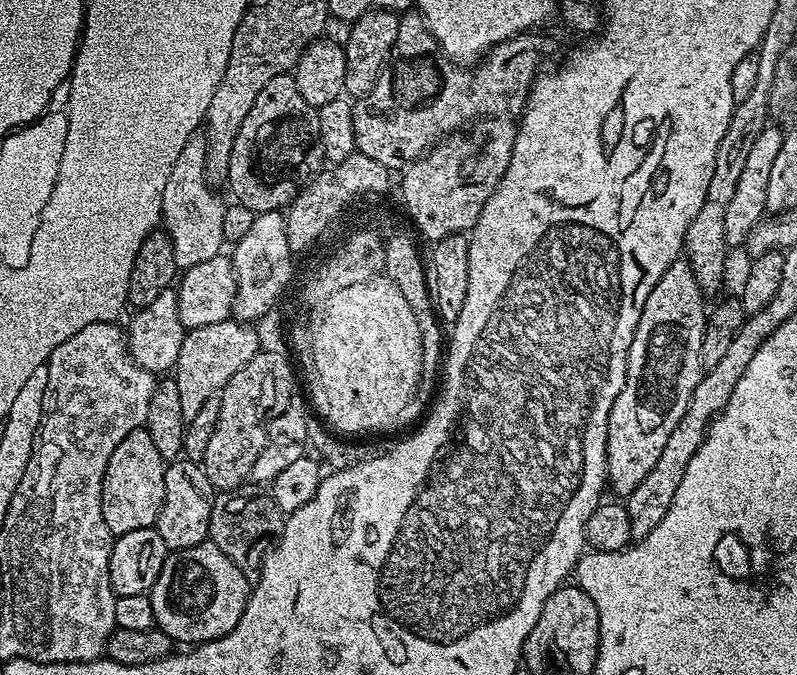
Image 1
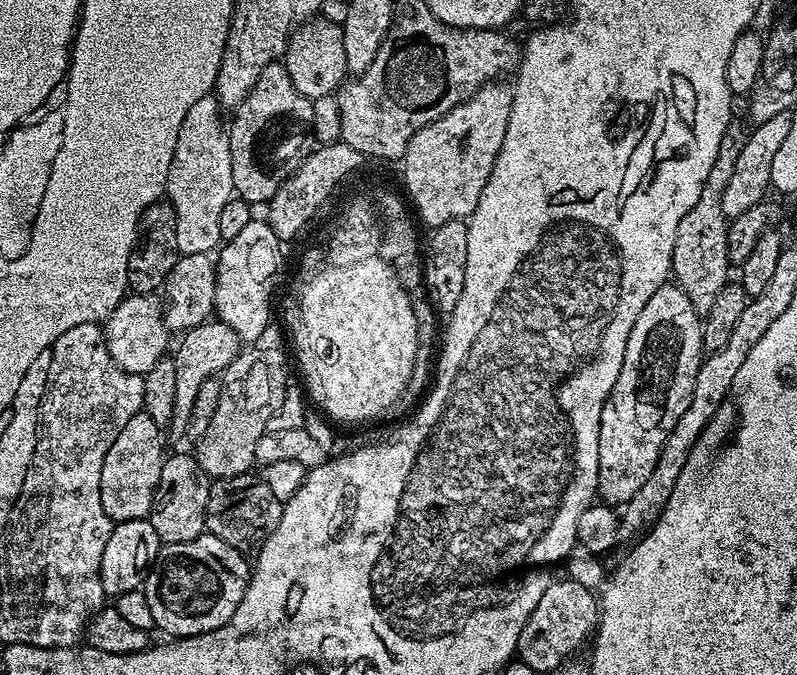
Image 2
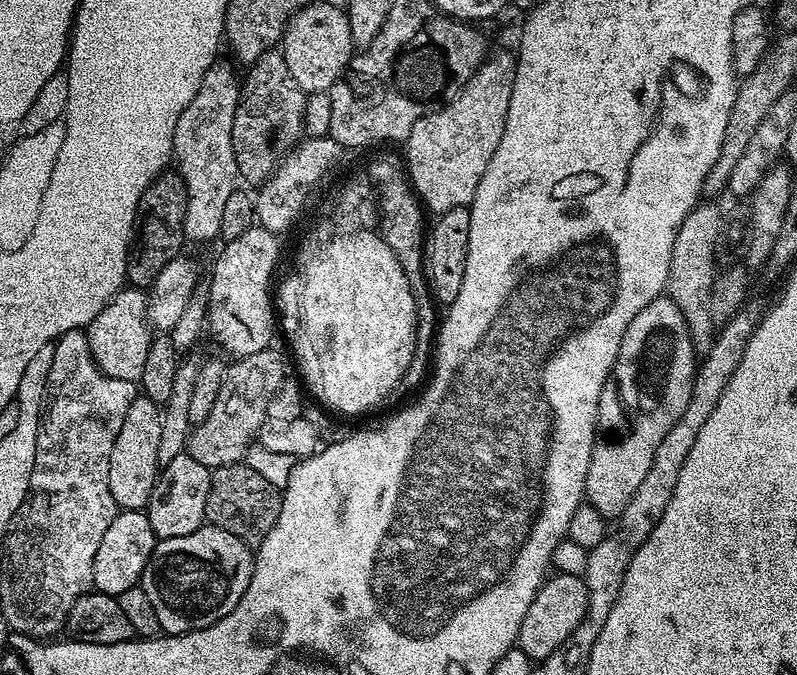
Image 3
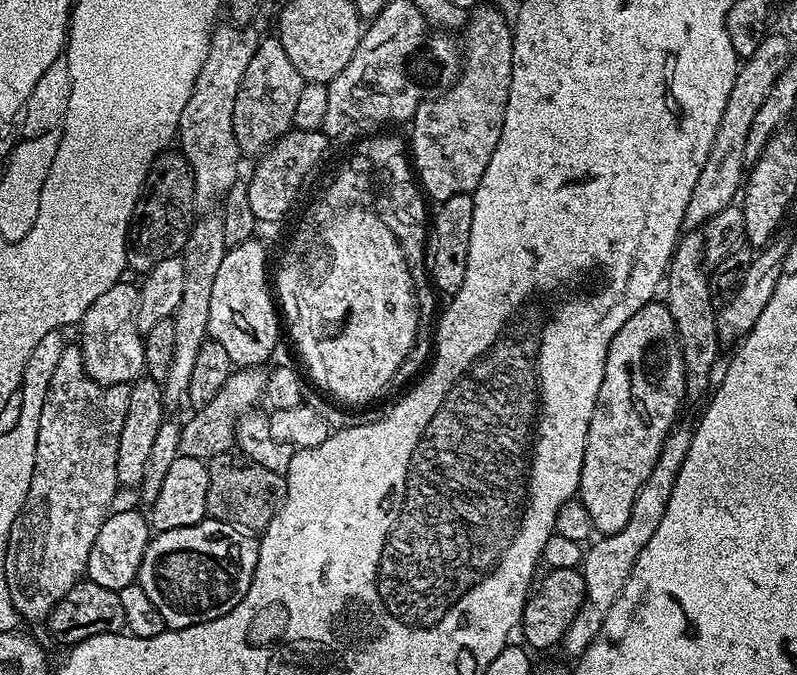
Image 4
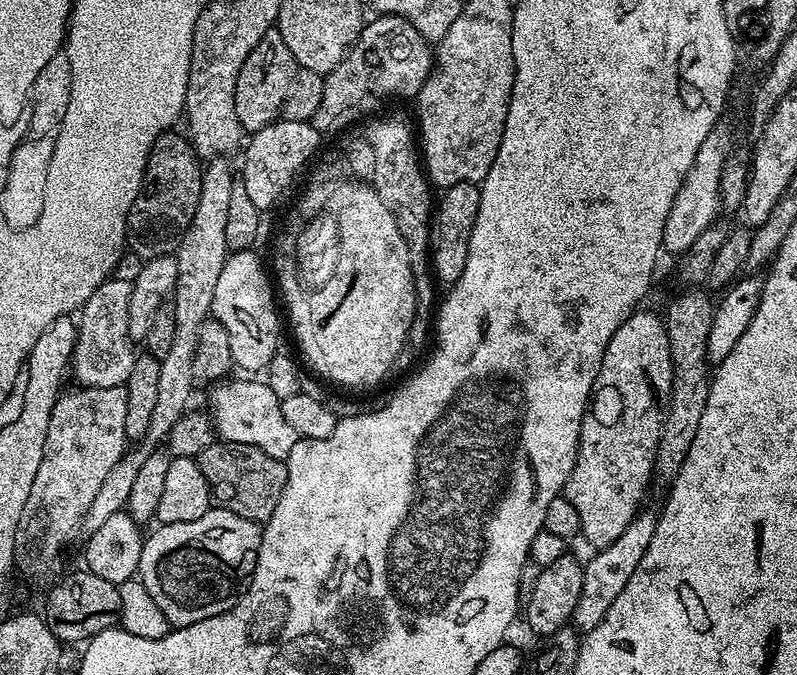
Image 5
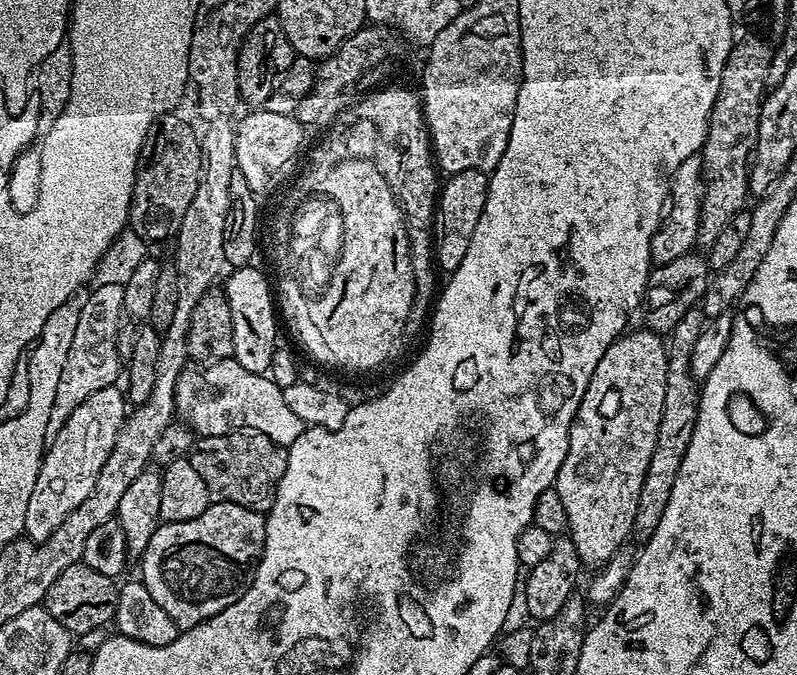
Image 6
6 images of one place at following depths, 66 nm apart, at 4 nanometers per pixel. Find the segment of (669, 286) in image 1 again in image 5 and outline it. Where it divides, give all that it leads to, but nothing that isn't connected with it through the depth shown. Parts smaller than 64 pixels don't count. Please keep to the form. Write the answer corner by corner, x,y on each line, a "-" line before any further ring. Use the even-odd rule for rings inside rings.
637,310
633,312
631,316
626,318
626,322
622,322
622,326
618,326
618,330
610,338
610,342
602,354
602,362
600,363
598,374
596,375
596,384
592,387
592,401
589,403
588,410
582,418
574,470
570,470
570,478
564,483
562,495
569,500
571,506
574,506
574,510
578,512
581,537
592,545
590,547
596,550
605,548
611,544
611,542
614,542
641,511
642,505
640,505
640,503
644,500
644,491
648,488
648,479
651,481
654,476
656,451
658,450
658,442
660,441
662,408
661,405
660,408
656,405
656,400
663,401
668,393
672,391
672,359
670,358
670,338
668,337
667,323
665,323
661,317
659,320
654,313
644,311
645,310

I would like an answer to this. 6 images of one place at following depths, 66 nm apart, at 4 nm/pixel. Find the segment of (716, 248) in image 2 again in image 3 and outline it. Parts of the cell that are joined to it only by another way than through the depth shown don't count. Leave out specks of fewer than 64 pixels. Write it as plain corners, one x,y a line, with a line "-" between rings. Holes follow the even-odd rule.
707,202
697,204
690,210
690,214
686,214
682,226
678,226
670,258
666,294
678,306
678,310
682,310
682,316
686,318
686,326
690,330
690,338
694,342
694,350
698,354
710,350
718,331
718,325
710,318
710,290
716,281
718,271
716,247
723,226
724,216
714,205

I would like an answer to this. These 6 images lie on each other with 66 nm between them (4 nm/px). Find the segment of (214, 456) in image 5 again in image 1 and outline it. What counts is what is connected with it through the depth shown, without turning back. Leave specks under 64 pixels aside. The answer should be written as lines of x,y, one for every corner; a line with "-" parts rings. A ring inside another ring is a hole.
241,486
236,491
221,491
212,501
208,527
208,540
249,578
259,573
266,553
283,532
286,519
267,491
256,491
260,492
251,492
248,486

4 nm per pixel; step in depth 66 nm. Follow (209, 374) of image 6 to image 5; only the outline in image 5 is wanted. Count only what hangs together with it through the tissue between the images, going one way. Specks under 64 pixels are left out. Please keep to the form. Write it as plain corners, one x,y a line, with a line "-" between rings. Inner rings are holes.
225,378
213,383
207,389
208,406
215,435
229,444
249,444
258,446
270,458
287,461
290,450
298,439
294,426
286,422
282,414
280,399
270,390
270,386
260,378
244,378
248,380
232,380

